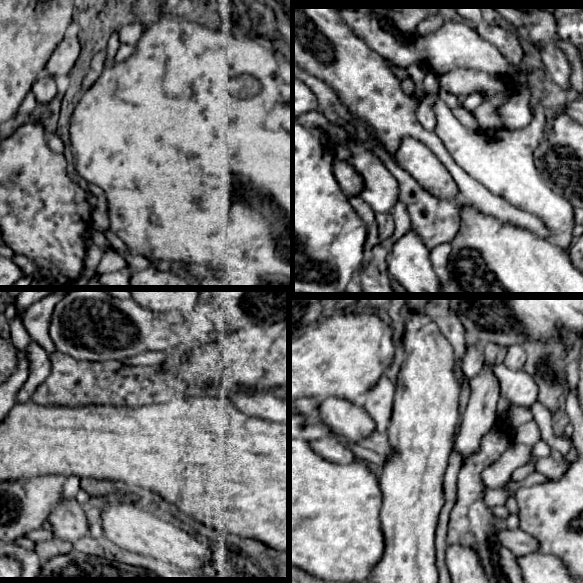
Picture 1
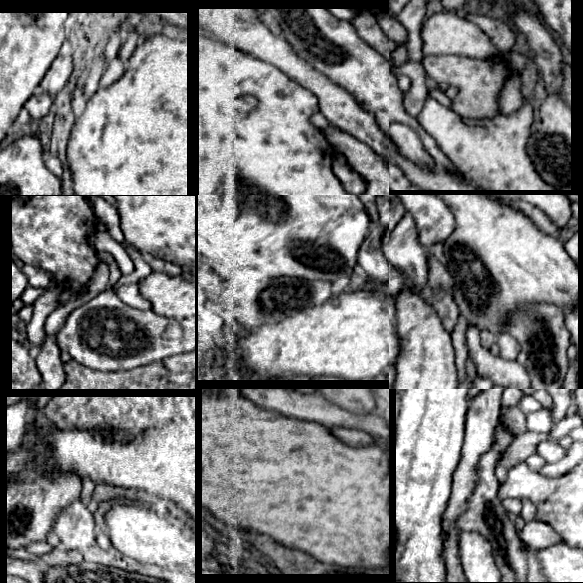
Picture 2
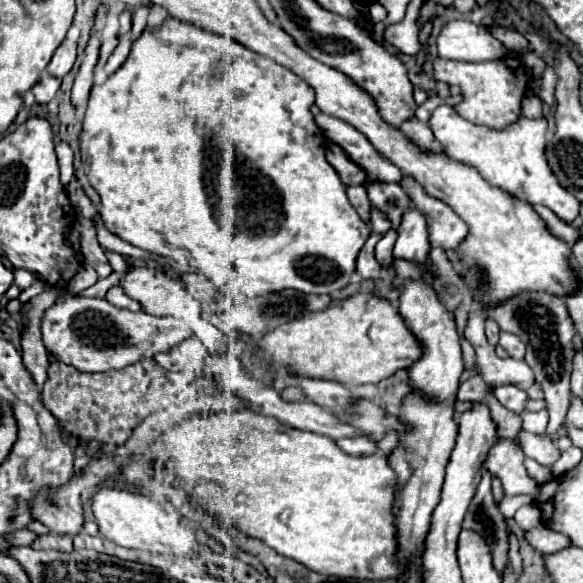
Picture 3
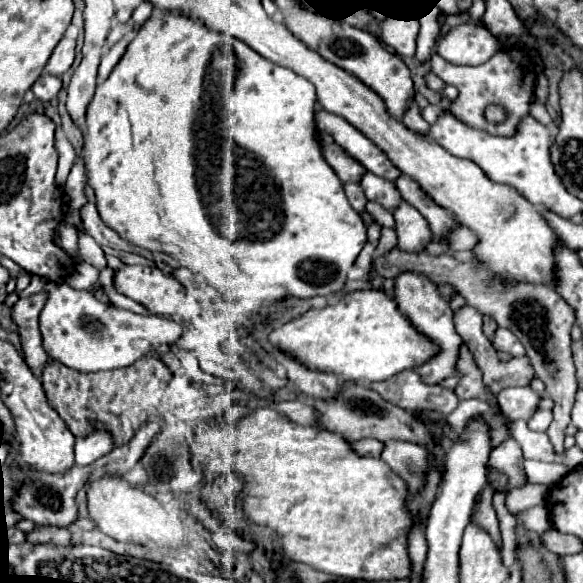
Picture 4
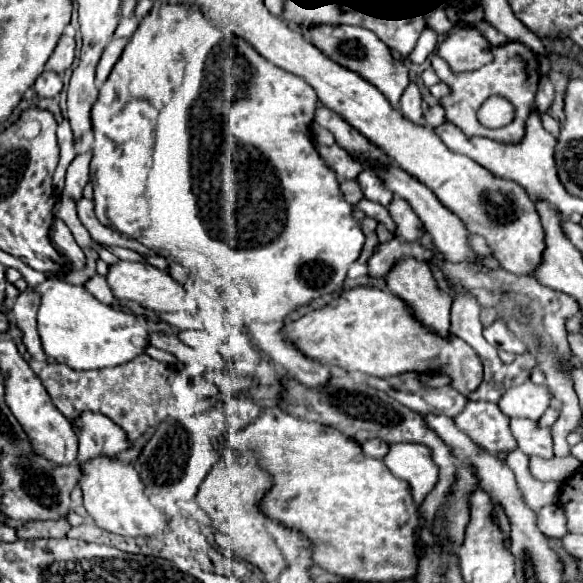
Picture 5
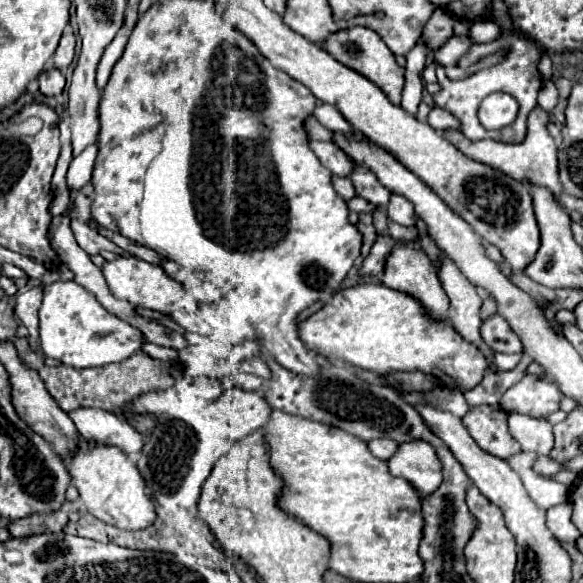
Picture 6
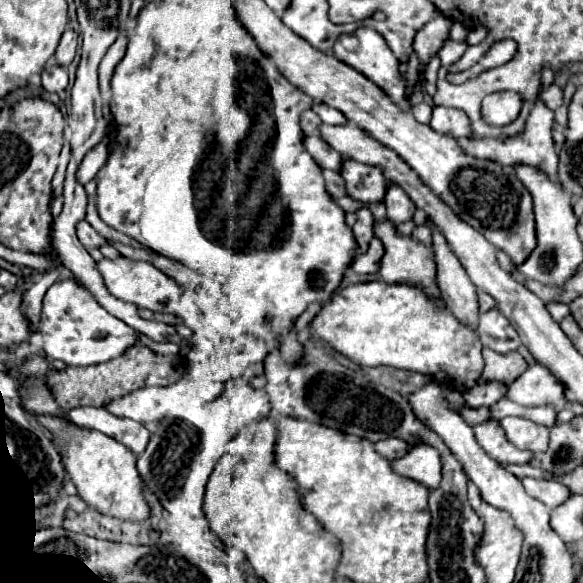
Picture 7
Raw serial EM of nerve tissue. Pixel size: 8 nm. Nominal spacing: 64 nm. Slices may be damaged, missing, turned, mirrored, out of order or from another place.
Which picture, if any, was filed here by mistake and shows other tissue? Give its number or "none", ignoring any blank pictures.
none

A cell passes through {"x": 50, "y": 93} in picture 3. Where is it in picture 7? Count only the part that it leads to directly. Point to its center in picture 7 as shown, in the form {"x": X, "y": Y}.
{"x": 54, "y": 79}

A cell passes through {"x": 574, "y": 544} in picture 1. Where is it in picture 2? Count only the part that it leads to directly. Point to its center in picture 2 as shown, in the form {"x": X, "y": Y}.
{"x": 580, "y": 506}

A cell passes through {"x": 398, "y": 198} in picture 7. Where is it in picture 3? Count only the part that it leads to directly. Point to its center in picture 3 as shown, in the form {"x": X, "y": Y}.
{"x": 412, "y": 244}

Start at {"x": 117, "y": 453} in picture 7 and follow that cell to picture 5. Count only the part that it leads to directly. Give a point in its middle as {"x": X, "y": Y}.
{"x": 114, "y": 494}

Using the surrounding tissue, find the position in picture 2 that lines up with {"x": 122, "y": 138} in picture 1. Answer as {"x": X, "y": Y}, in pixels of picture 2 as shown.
{"x": 116, "y": 158}

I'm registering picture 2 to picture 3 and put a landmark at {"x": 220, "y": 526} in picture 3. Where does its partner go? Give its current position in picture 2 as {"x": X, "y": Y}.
{"x": 227, "y": 516}

